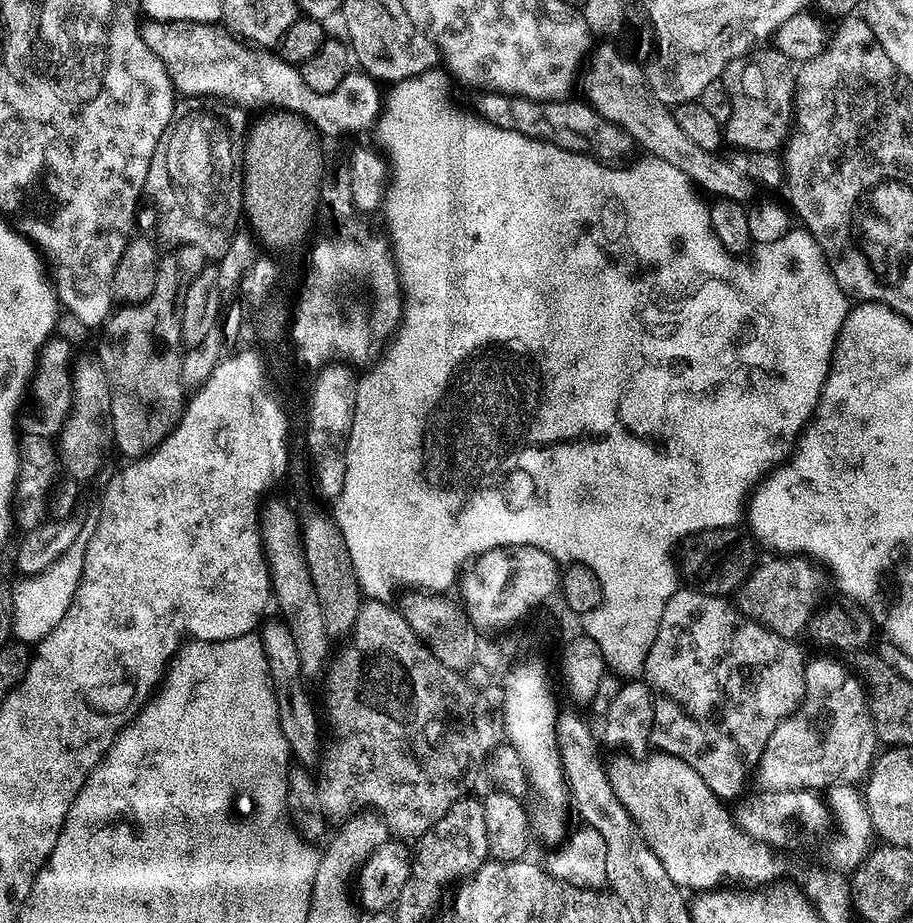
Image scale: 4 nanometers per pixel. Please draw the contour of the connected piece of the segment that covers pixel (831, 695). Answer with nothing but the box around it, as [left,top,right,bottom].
[754,656,878,792]

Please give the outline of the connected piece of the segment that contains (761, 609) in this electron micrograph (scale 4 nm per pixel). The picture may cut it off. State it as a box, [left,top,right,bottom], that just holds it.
[734,556,826,640]

